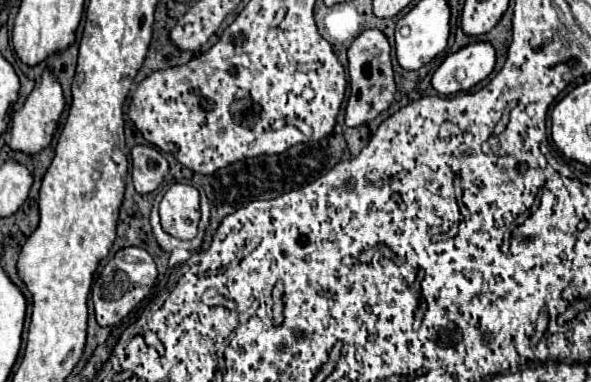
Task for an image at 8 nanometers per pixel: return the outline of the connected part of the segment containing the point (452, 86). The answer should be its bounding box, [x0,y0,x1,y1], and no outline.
[431,43,495,95]

